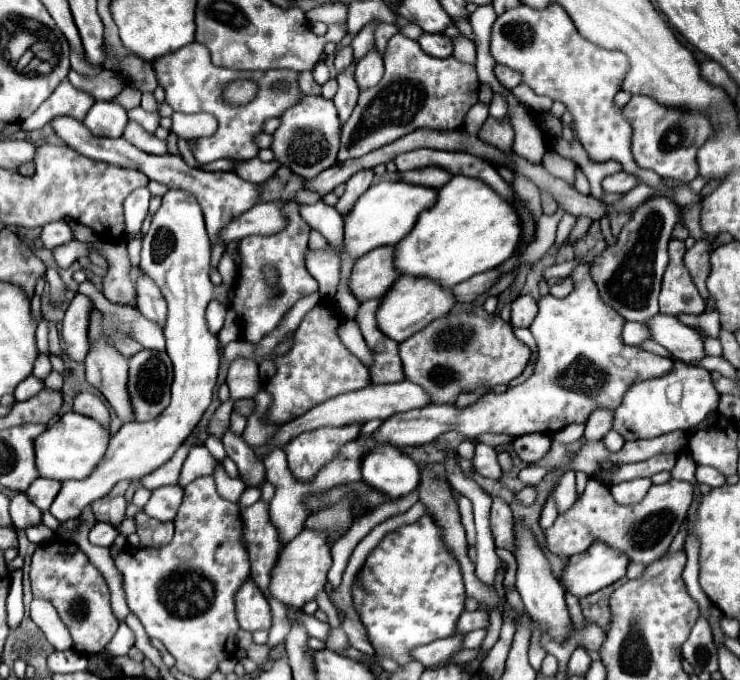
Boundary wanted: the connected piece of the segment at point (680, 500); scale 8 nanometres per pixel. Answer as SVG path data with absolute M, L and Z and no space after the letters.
M589 478L583 498L577 500L565 514L559 514L553 528L547 530L547 548L561 558L569 558L585 552L595 540L601 540L625 552L633 562L651 564L667 552L671 540L687 518L691 502L693 484L669 480L665 484L651 486L643 502L635 506L619 506L605 484L595 478Z

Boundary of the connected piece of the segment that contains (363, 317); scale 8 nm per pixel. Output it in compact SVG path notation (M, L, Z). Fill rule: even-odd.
M379 298L377 300L365 300L359 306L357 312L357 322L363 332L363 338L367 346L375 354L375 364L371 368L371 382L373 384L395 384L405 380L401 358L399 358L399 344L385 336L375 320L375 312L379 308Z

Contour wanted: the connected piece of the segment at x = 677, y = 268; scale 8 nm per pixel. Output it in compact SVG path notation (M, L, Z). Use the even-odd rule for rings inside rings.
M683 240L669 242L669 266L663 276L663 288L659 296L659 312L661 314L701 314L705 310L703 298L699 296L697 286L689 270L683 264L685 244Z

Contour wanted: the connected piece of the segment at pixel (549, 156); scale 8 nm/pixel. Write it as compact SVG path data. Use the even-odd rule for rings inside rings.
M550 149L545 153L542 164L550 174L573 185L577 167L574 161L564 158Z

